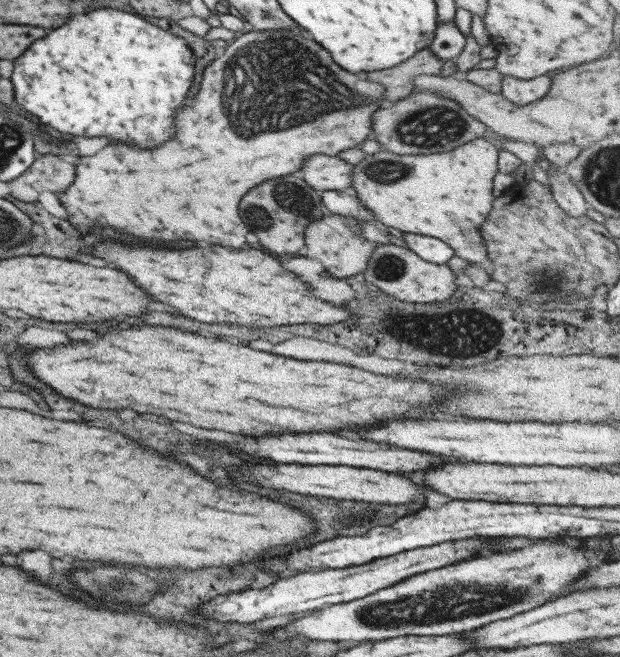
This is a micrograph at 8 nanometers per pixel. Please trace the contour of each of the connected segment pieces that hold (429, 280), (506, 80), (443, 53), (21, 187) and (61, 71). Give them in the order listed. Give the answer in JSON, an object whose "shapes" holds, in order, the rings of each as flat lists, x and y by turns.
{"shapes":[[[395,244,377,245,375,251,371,254,368,264,366,265,364,278,371,282,372,288,380,290,390,297,396,297,404,302,412,303,433,303,440,302,450,298,457,289,456,274,448,267,447,263,434,264,420,258,415,252,408,247,401,247]],[[503,75,501,94,518,106,527,105,542,98,551,87,551,78,542,75,530,80]],[[442,21,437,23,437,31,429,48,439,59,454,60,464,48,465,40,455,21]],[[51,153,37,156,18,178,8,182,10,195,21,201,36,202,40,192,64,192,74,182,74,164]],[[106,7,106,10,94,10,94,12,88,12,80,14,80,12,74,12,70,17,70,20,56,28,52,34,40,38,38,42,34,42,18,60,16,60,16,66,13,66,14,74,12,74,12,84,16,88,16,102,22,104,30,114,38,116,38,120,42,122,53,133,62,132,60,135,68,136,88,136,88,138,94,138,94,136,106,136,114,142,132,142,136,144,138,148,154,148,154,146,160,146,164,142,168,142,172,138,172,134,176,132,176,126,174,126,174,120,176,120,176,110,182,108,190,88,192,88,192,78,195,73,195,53,191,46,179,36,162,30,159,26,146,22,139,14,132,14,122,10,112,10,112,8]]]}

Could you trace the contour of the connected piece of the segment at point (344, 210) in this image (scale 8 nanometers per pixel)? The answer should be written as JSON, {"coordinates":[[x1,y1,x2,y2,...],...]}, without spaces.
{"coordinates":[[325,190,321,191,321,201,324,202,327,213,336,213,343,217,361,218,361,220,377,220,352,191]]}

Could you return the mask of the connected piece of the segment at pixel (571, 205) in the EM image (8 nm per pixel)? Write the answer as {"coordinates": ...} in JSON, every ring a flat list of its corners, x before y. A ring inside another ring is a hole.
{"coordinates":[[558,167,556,169,558,169,558,172,551,175,547,174,548,182,551,186,551,194,555,201,571,217,584,216,588,209,588,204,586,204,587,202,582,192,580,192,578,184,572,182,563,169]]}

